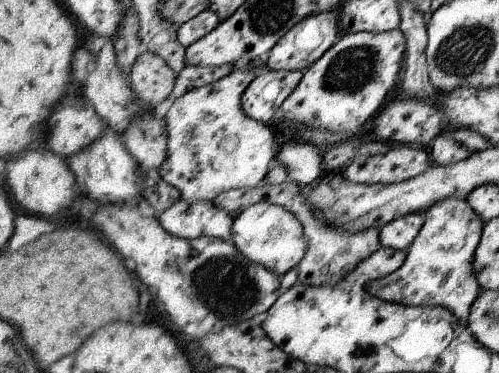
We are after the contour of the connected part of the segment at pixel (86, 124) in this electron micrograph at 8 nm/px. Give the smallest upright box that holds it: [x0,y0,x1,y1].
[48,100,107,160]

